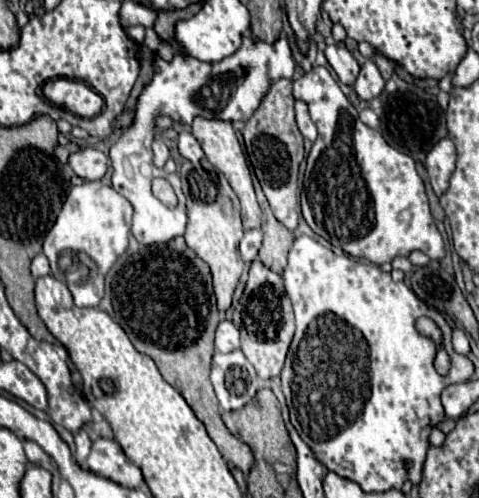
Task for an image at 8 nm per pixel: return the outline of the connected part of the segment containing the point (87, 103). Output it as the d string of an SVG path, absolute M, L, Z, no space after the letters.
M49 79L41 85L41 93L57 107L71 111L79 117L95 117L103 107L103 97L83 81L75 79Z

